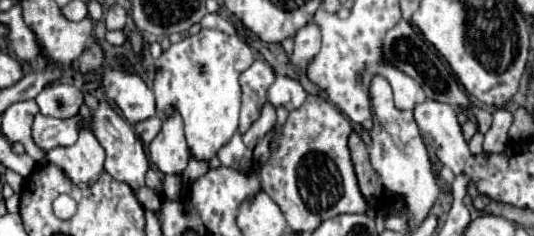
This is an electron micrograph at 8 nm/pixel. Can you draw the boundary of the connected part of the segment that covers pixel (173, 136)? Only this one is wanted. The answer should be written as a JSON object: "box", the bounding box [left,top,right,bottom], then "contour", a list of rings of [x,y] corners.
{"box":[149,111,191,173],"contour":[[[173,111],[163,117],[163,127],[149,145],[149,157],[163,173],[185,171],[191,153],[183,135],[183,119],[179,111]]]}

